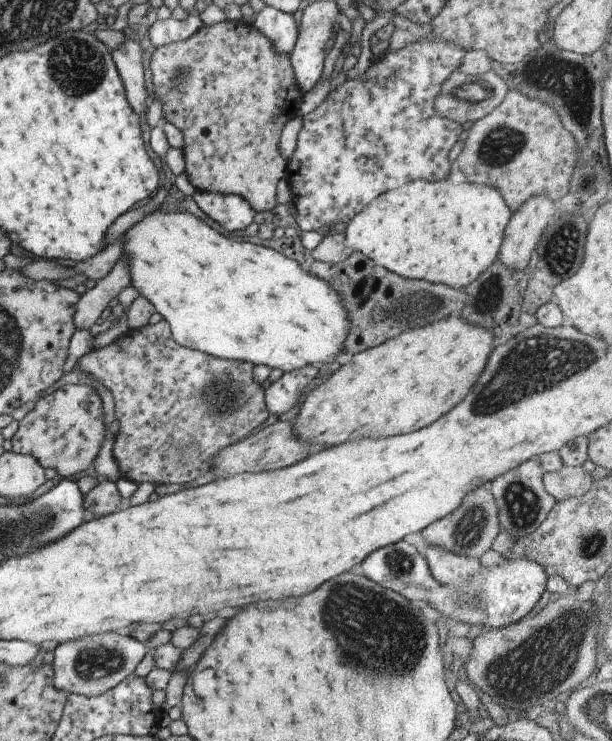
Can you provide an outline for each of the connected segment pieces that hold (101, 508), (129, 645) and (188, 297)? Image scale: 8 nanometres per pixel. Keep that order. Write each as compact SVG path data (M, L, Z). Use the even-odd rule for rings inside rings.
M107 479L97 483L83 498L84 514L95 518L118 510L121 506L117 483Z
M113 631L71 639L54 649L52 685L66 694L96 697L121 682L143 660L147 647L138 640Z
M155 209L153 212L142 216L139 222L136 222L125 232L123 244L121 244L121 255L124 255L124 258L127 259L126 266L129 273L129 285L135 288L139 296L143 296L153 305L154 312L158 312L167 321L167 324L170 326L171 336L181 346L194 351L201 351L217 358L249 361L250 365L253 366L265 364L265 366L269 366L271 369L279 368L283 373L300 369L303 365L331 363L337 366L343 361L343 359L339 358L339 350L341 350L341 342L343 342L343 338L347 334L349 324L347 324L347 318L343 314L345 310L339 304L340 297L328 283L324 283L308 272L304 272L295 261L279 254L279 252L273 249L249 242L238 242L235 238L222 235L206 220L192 212Z

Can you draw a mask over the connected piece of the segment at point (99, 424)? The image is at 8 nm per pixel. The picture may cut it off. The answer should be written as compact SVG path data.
M69 384L35 401L33 409L18 421L18 429L10 438L11 451L32 456L43 468L51 468L59 476L71 478L75 473L89 468L97 458L103 444L103 434L103 409L97 391L86 384Z

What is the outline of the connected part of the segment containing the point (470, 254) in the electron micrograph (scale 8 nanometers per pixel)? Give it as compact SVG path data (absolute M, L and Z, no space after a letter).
M448 178L427 182L417 179L376 196L347 222L345 246L357 251L389 272L406 279L441 283L463 290L496 260L511 212L493 188L471 183L452 183Z

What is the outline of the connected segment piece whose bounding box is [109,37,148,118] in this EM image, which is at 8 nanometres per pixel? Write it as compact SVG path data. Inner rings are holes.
M126 37L125 42L117 48L113 48L109 54L117 68L129 108L139 118L141 113L146 114L147 110L147 107L144 106L145 98L148 96L143 80L143 67L147 62L143 58L144 53L135 40Z

